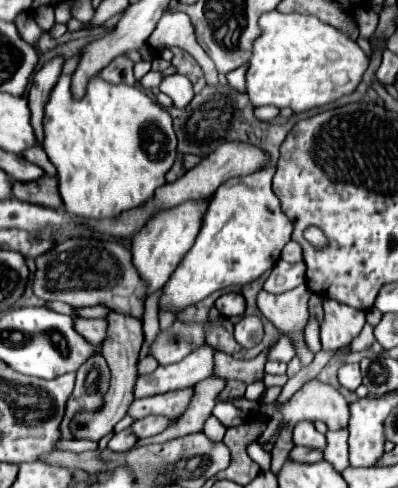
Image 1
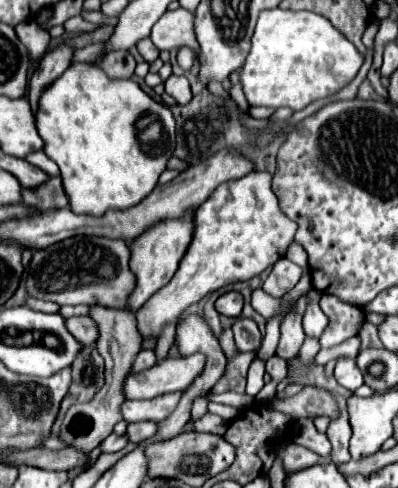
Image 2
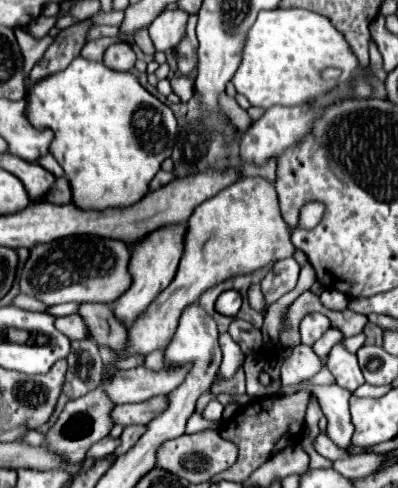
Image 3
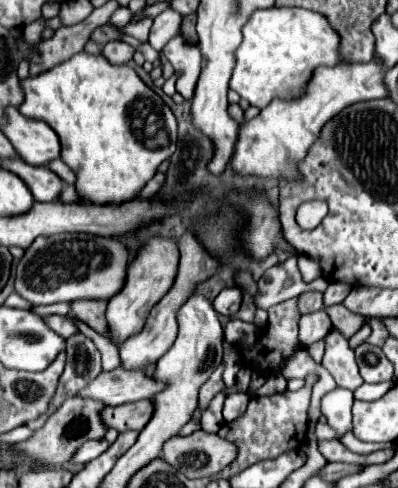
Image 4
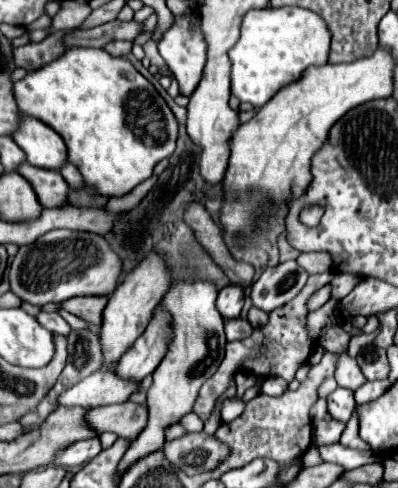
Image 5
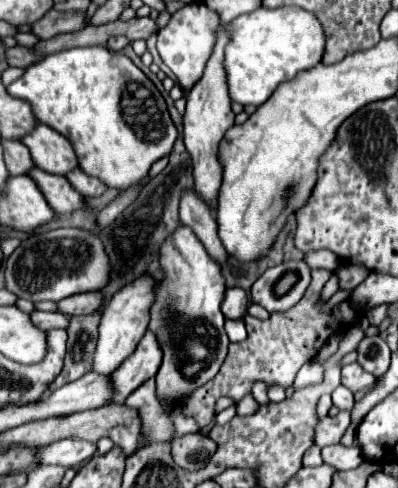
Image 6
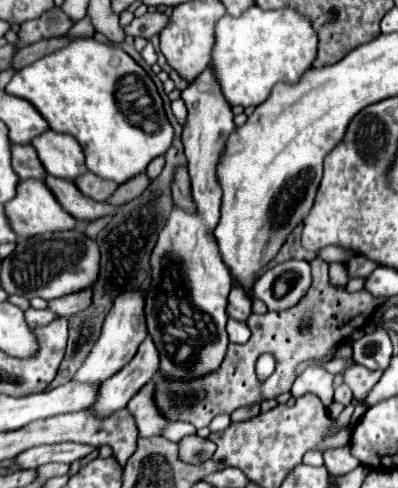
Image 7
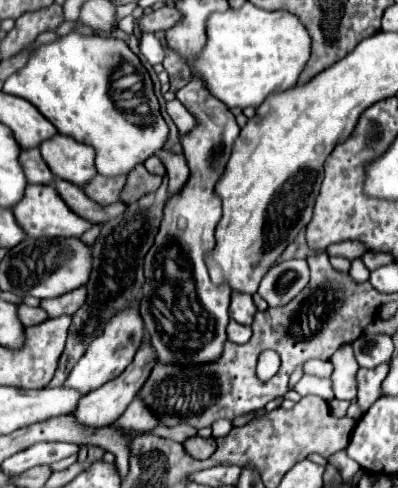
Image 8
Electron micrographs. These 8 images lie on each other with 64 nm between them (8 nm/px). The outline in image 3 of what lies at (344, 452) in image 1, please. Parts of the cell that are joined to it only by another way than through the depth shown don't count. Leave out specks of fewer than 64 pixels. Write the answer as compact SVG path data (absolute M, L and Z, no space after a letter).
M336 384L318 386L318 390L314 386L310 386L310 390L318 396L322 412L328 418L326 434L336 444L340 444L340 448L348 450L350 438L352 438L352 432L354 432L354 426L352 426L352 420L350 420L350 410L348 410L352 392L336 386Z

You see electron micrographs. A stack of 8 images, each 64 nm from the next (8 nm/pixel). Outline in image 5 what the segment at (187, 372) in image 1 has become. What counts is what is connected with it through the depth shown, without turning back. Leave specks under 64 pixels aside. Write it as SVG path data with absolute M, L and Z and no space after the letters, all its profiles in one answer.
M96 370L94 374L80 380L72 388L66 388L58 396L56 406L94 408L94 406L118 404L118 402L126 402L132 392L136 392L136 388L128 388L128 384L120 384L114 372Z

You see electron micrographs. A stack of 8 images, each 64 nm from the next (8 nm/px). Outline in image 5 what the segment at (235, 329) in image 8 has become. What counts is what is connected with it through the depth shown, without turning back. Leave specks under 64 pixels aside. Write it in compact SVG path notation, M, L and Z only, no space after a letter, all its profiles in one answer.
M236 318L236 320L226 320L226 338L228 342L234 342L234 340L244 340L250 336L250 322L248 320L242 320L242 318Z

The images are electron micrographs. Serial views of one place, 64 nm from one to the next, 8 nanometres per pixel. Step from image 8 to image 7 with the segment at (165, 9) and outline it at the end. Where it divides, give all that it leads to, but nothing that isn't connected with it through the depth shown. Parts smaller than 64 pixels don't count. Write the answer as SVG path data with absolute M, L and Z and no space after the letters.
M146 12L142 18L134 18L132 24L126 28L126 34L130 36L142 36L142 38L152 38L154 34L160 34L170 22L170 16L164 12Z

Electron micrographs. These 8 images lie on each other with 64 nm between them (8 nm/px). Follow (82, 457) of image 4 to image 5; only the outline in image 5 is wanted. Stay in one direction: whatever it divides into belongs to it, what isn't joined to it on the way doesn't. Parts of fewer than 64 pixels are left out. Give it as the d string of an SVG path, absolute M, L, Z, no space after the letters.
M90 438L90 440L80 440L74 442L70 446L64 446L56 452L54 456L54 464L62 466L62 468L72 468L72 466L82 466L86 462L90 462L98 452L100 452L100 440L98 438Z

